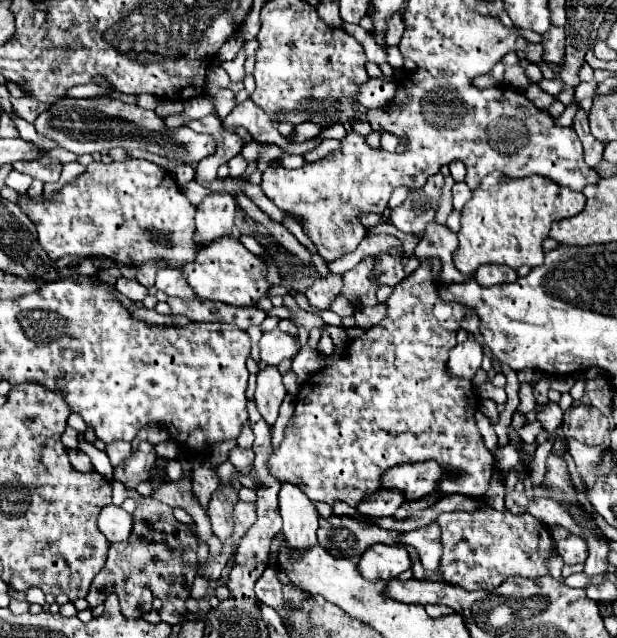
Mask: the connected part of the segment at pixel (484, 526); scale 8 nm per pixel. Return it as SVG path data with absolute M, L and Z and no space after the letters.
M481 509L475 513L453 511L441 513L437 523L443 533L441 575L451 585L459 585L467 591L491 591L509 577L545 577L547 561L553 555L560 555L567 565L585 563L587 557L587 547L579 537L569 535L565 541L555 543L547 527L529 513L515 515L511 511L495 509Z

